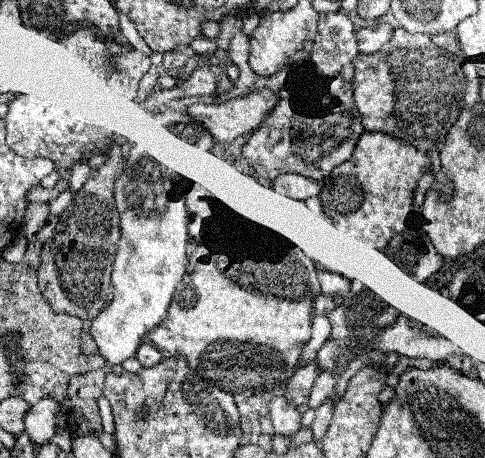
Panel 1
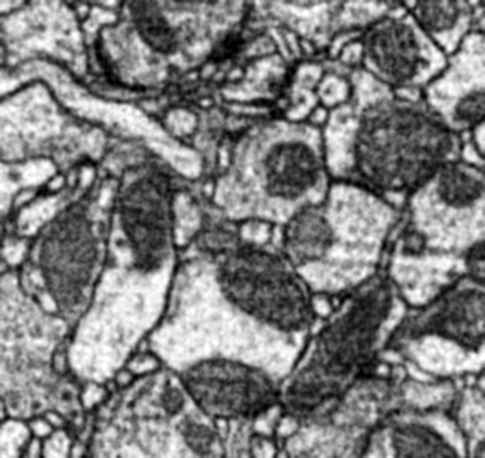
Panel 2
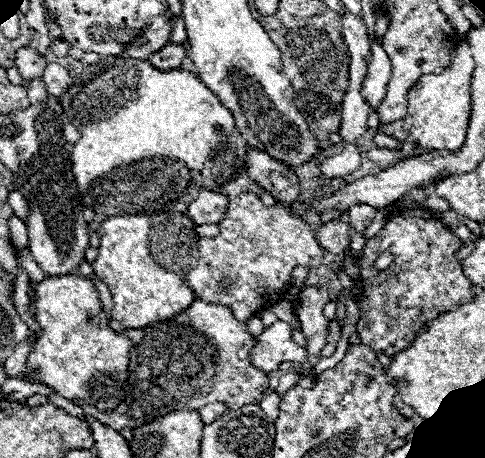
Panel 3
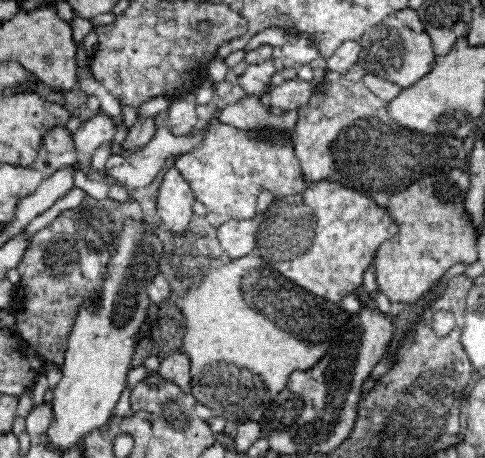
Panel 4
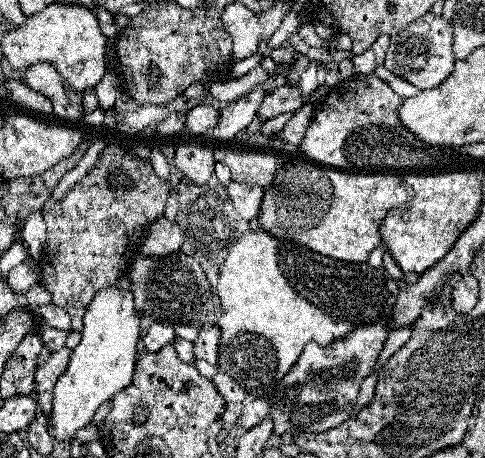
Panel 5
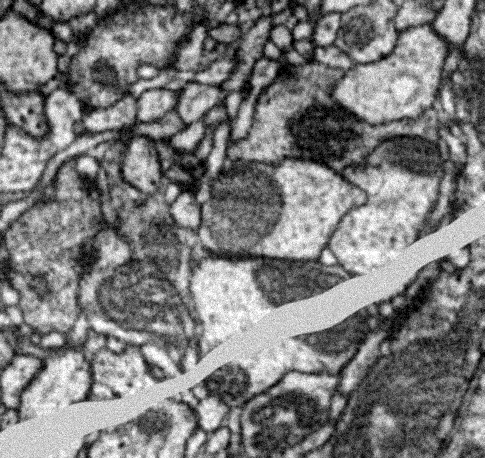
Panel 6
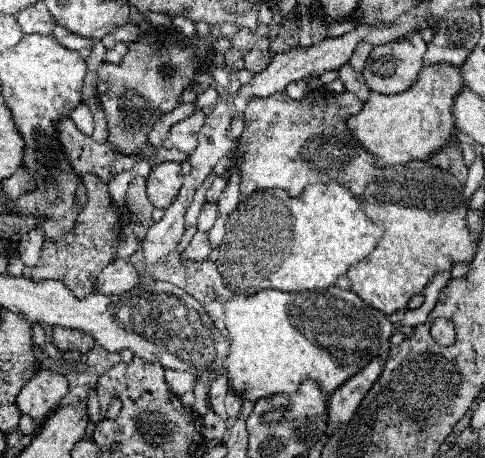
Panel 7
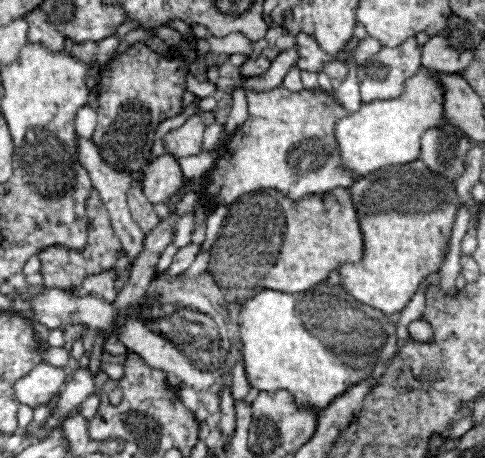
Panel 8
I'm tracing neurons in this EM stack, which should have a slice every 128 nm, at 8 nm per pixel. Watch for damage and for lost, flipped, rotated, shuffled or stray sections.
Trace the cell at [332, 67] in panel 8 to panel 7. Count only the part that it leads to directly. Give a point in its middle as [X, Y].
[353, 82]

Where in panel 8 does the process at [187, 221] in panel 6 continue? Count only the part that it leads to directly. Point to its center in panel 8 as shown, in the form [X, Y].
[183, 260]

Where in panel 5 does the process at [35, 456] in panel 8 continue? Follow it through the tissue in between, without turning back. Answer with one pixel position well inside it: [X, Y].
[105, 361]

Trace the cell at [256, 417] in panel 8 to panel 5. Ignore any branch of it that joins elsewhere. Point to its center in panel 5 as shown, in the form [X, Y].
[322, 391]

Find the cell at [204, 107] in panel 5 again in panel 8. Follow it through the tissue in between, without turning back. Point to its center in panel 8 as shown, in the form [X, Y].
[180, 143]

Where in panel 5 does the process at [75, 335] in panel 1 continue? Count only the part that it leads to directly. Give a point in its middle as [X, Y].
[6, 333]

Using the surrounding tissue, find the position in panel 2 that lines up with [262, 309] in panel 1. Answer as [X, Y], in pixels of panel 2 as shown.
[246, 323]

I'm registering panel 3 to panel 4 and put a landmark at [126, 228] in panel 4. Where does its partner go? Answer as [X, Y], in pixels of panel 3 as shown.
[293, 123]

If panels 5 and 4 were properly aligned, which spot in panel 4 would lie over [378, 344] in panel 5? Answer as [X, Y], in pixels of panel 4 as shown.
[360, 371]

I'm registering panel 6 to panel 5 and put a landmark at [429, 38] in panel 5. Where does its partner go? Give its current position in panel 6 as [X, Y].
[376, 11]

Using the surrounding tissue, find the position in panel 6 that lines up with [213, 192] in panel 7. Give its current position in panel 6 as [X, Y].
[185, 163]

